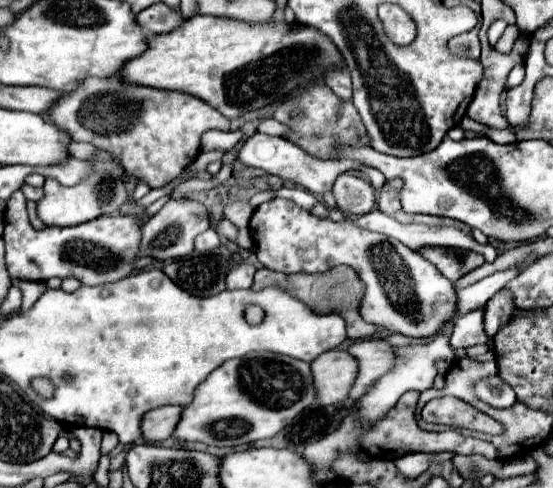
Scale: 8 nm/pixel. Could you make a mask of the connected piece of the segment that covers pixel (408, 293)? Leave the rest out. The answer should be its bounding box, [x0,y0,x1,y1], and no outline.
[250,197,454,337]

